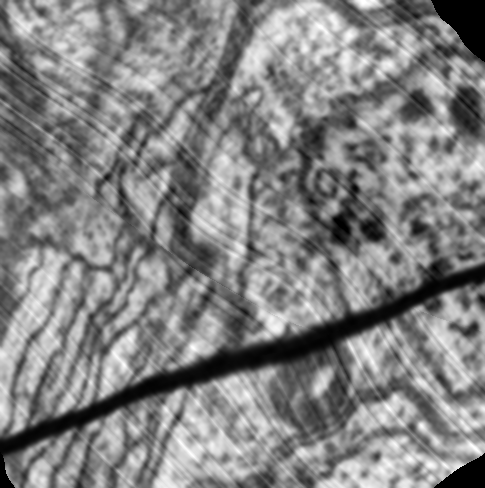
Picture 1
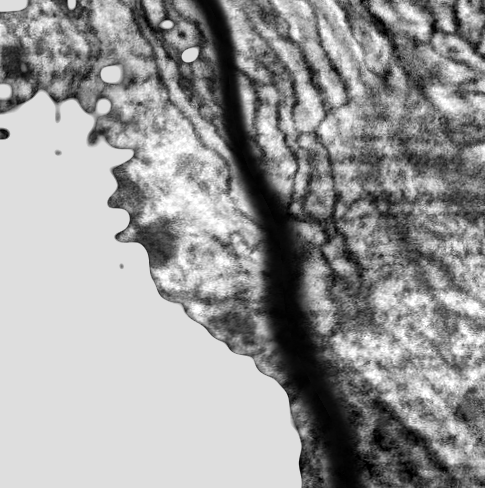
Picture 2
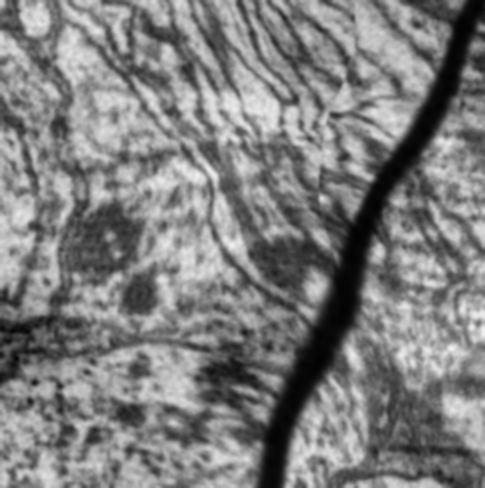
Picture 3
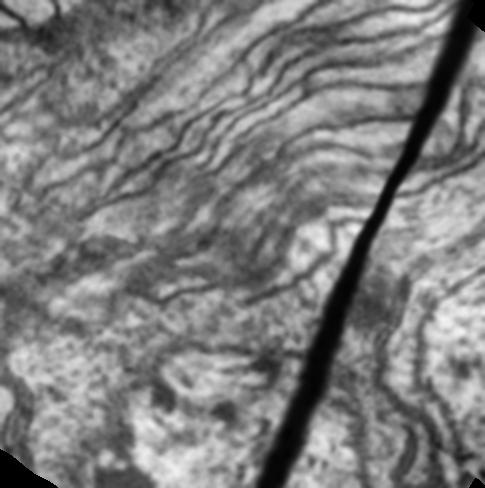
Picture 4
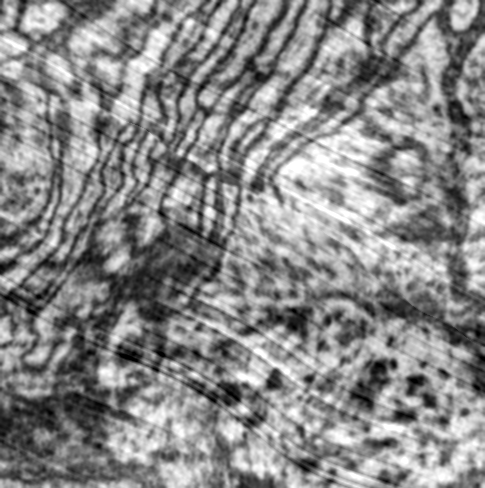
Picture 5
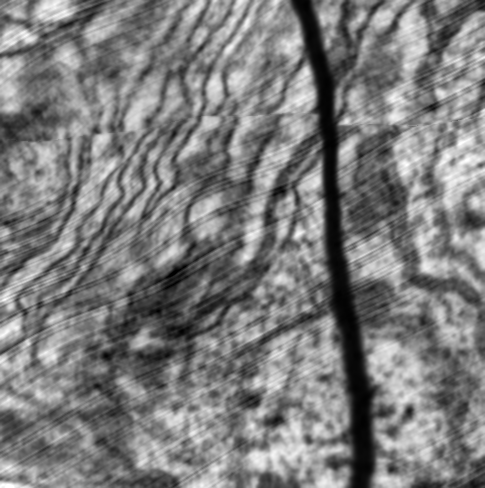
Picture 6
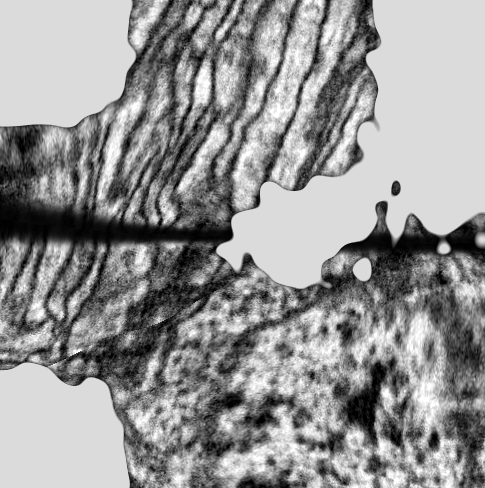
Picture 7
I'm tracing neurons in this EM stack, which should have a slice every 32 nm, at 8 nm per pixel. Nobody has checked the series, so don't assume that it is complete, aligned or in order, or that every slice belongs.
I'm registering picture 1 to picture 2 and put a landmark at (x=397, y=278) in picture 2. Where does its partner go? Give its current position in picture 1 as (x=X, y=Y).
(x=129, y=85)

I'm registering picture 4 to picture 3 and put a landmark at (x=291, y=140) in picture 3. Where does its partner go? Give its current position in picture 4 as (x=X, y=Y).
(x=270, y=118)

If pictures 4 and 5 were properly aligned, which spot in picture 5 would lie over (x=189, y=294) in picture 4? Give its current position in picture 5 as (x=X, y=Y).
(x=205, y=284)

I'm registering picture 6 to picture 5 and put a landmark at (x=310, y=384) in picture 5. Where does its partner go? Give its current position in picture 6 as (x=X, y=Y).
(x=331, y=381)

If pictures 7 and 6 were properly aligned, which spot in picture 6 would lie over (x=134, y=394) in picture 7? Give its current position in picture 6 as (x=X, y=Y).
(x=160, y=395)

